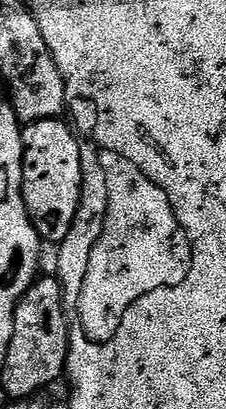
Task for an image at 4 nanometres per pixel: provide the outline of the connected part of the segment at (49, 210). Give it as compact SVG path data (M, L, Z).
M62 119L38 120L23 128L23 197L29 218L37 230L40 241L47 240L52 246L63 243L77 218L77 210L83 193L83 167L79 137L75 135L70 123Z

